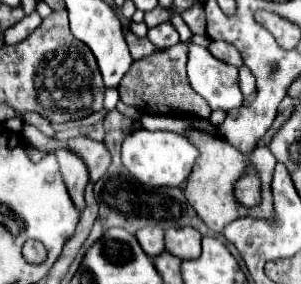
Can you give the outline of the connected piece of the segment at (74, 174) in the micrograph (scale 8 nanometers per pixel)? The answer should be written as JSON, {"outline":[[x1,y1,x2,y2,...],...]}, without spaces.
{"outline":[[63,149,57,151,57,159,61,165,61,175,63,175,63,181,67,185,69,197,71,197,75,209,83,211,83,207,85,207,83,191,85,191,85,185,89,183,87,167,77,155,71,155,69,151,63,151]]}

